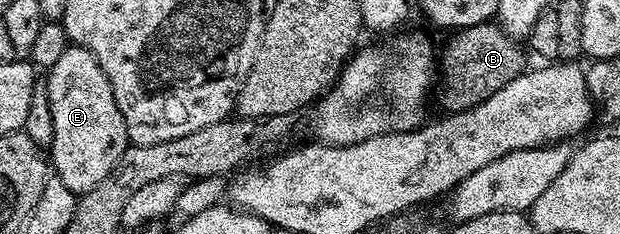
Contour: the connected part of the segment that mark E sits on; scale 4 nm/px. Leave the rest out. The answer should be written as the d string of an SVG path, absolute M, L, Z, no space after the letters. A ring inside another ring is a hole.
M70 46L63 50L59 62L48 68L47 76L49 80L44 85L51 102L51 122L55 122L53 143L47 149L52 171L67 190L78 194L90 192L111 174L115 162L129 147L127 122L119 114L107 74L103 74L95 54L85 48Z

